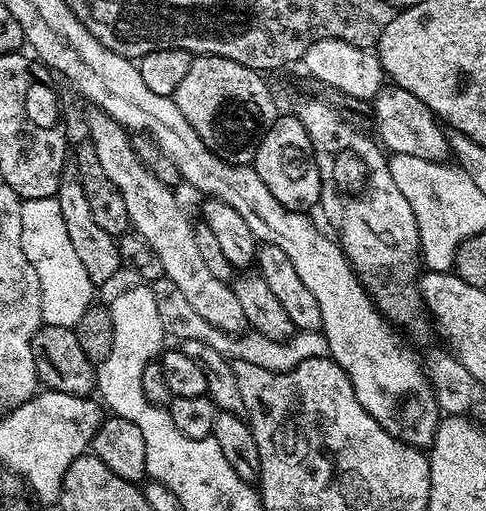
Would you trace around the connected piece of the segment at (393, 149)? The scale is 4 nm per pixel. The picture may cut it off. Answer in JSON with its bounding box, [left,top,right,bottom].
[373,84,449,162]

